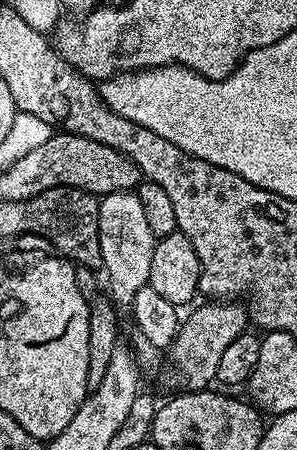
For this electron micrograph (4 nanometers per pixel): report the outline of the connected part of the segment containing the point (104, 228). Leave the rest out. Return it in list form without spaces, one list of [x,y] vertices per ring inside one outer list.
[[[135,191],[105,193],[99,198],[98,231],[100,232],[100,259],[103,272],[108,272],[108,289],[117,306],[131,306],[136,293],[142,291],[150,279],[150,259],[157,237],[146,224],[146,214]]]

